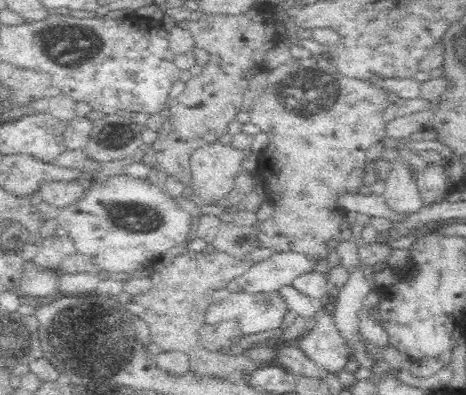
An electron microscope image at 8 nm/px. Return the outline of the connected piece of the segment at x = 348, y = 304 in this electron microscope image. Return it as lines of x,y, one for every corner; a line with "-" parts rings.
363,264
348,272
348,280
338,289
334,290
330,309
334,316
334,324
340,331
348,348
352,351
355,361
369,371
375,369
375,360
367,350
367,344
359,332
359,310
371,286
367,284
363,274

